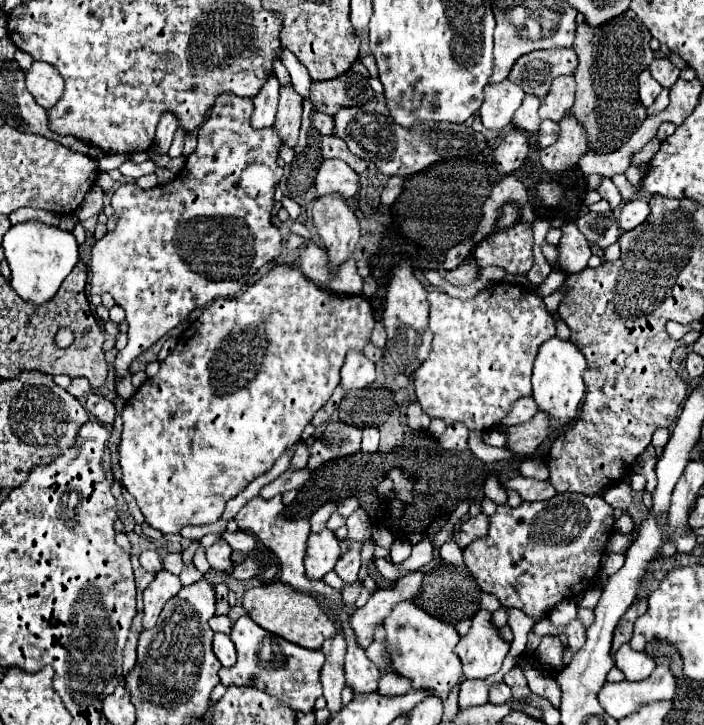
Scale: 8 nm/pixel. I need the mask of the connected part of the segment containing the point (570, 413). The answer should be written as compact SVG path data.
M554 335L540 345L536 361L534 361L534 373L532 373L532 389L534 389L532 397L542 411L550 413L556 429L576 419L580 401L584 397L584 389L586 389L582 379L586 371L588 371L586 357L572 339L560 339Z

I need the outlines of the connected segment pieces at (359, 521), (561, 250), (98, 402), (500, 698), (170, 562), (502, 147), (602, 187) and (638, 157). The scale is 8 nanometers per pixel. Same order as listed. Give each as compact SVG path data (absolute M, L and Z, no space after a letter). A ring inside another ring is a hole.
M362 509L354 511L348 517L346 527L348 527L348 537L344 541L346 543L346 549L350 547L350 543L362 543L362 541L366 541L366 539L372 537L372 525L368 521L368 515Z
M566 223L564 225L564 235L558 243L558 261L554 265L554 269L562 271L562 273L578 273L588 265L592 251L590 251L590 243L586 241L586 237L576 229L574 223Z
M88 393L84 407L86 407L86 411L90 415L94 415L104 425L112 425L114 419L116 419L116 407L114 407L114 403L108 401L108 399L104 399L104 397L100 397L100 395Z
M496 683L490 687L490 697L488 697L490 703L504 705L510 701L510 697L512 697L512 693L510 693L510 687L506 683Z
M169 553L163 559L163 569L178 575L183 569L183 561L180 553Z
M510 127L510 131L506 133L506 137L502 139L502 143L496 147L494 151L494 161L500 173L512 173L514 169L518 169L526 155L528 155L530 143L524 131L520 131L518 127Z
M602 177L602 181L600 181L600 185L598 185L596 191L602 195L602 199L606 199L606 201L610 203L612 209L616 209L616 207L622 203L622 195L620 195L620 191L616 189L616 185L612 183L610 177Z
M654 137L654 139L650 139L638 153L634 153L632 155L632 165L636 165L636 167L640 167L640 165L646 165L648 161L650 161L650 157L656 153L660 149L660 139L658 137Z

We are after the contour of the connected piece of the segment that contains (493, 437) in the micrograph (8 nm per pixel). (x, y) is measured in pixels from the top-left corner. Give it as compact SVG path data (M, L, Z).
M500 429L500 431L484 433L482 439L484 439L484 443L488 443L488 445L498 445L498 447L502 447L502 445L508 441L508 435L506 435L504 429Z

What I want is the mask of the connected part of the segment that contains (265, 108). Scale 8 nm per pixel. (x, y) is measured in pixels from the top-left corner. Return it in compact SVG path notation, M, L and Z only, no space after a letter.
M270 73L266 83L262 85L260 93L254 97L256 109L252 113L252 125L256 129L262 129L262 127L268 127L268 125L274 123L276 105L278 105L278 89L280 89L280 83L274 77L274 73Z

